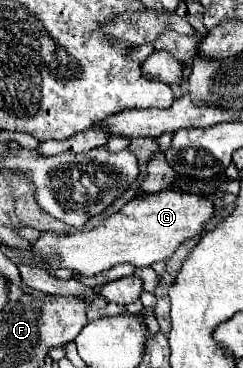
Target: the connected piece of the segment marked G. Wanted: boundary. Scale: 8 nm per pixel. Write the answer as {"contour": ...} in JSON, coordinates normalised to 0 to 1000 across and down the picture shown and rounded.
{"contour":[[[679,516],[630,533],[539,543],[481,582],[457,582],[383,625],[333,625],[292,641],[177,630],[144,658],[144,679],[193,701],[193,723],[317,734],[342,750],[391,750],[465,728],[473,717],[514,712],[588,728],[646,707],[687,707],[761,652],[827,636],[877,587],[885,571],[860,538],[745,516]]]}

